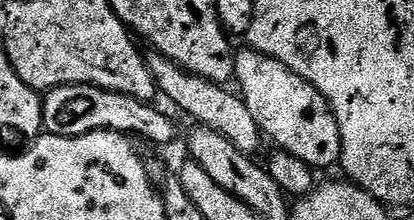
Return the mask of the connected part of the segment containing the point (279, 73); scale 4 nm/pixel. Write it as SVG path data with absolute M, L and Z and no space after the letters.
M243 47L235 57L236 88L248 106L263 137L275 140L281 151L300 158L309 168L330 168L342 159L340 126L336 122L330 101L313 83L288 70L276 58Z

